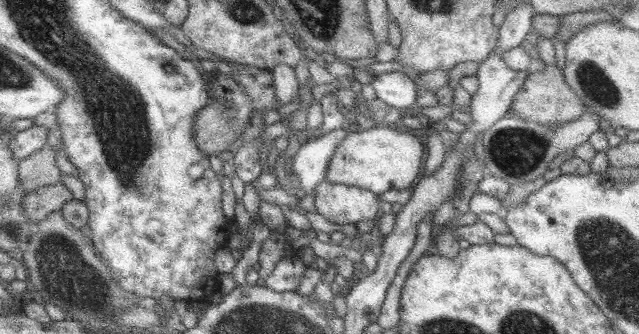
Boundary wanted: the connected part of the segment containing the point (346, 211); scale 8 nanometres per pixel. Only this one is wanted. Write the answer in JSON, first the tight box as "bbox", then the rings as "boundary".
{"bbox":[314,181,380,224],"boundary":[[[321,181],[314,188],[317,214],[335,224],[354,224],[380,214],[380,198],[370,189]]]}

